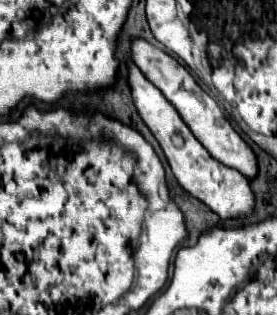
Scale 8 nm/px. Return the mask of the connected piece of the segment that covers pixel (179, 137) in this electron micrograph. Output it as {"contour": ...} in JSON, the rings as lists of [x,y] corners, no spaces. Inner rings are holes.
{"contour":[[[130,66],[130,86],[132,86],[132,96],[136,102],[136,108],[154,134],[154,138],[160,142],[166,160],[178,180],[178,184],[192,194],[194,198],[202,200],[210,210],[222,216],[222,220],[244,216],[252,212],[252,190],[248,188],[248,178],[240,176],[238,170],[224,166],[216,158],[210,156],[210,152],[202,146],[202,142],[192,134],[192,130],[186,128],[186,122],[180,118],[176,108],[162,96],[162,92],[156,90],[154,84],[150,84],[144,74],[136,68]]]}

